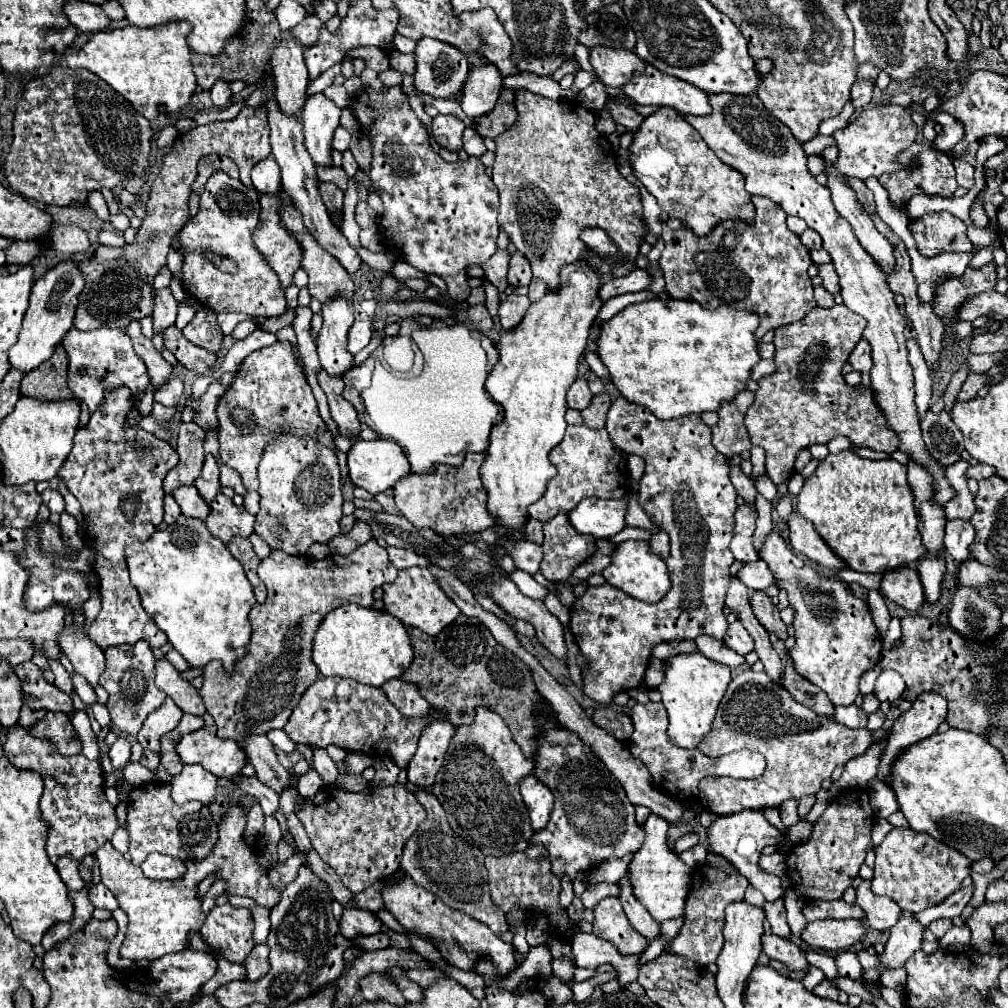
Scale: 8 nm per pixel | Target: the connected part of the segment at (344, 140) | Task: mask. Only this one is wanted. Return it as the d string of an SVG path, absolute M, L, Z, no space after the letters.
M339 126L339 128L335 130L335 136L333 136L333 148L345 152L345 150L349 148L349 140L351 140L351 134L349 134L343 126Z

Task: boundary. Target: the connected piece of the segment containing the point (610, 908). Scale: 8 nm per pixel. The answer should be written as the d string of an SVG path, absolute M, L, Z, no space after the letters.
M603 898L595 908L595 920L593 920L593 934L597 934L603 940L609 940L617 946L619 954L623 956L633 956L645 952L649 946L647 940L633 930L629 924L619 898Z

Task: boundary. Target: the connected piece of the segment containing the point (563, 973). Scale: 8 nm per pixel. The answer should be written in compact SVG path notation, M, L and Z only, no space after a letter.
M561 956L561 958L553 958L551 960L551 968L553 974L563 982L563 984L573 984L573 972L575 972L575 964L569 956Z

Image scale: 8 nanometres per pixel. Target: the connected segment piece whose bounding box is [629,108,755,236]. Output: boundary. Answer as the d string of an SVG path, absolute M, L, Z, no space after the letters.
M661 108L645 118L641 128L633 134L631 168L635 178L657 198L665 218L677 218L697 236L705 236L725 220L753 222L755 206L751 194L745 192L745 178L741 172L729 168L703 142L699 132L675 110Z

